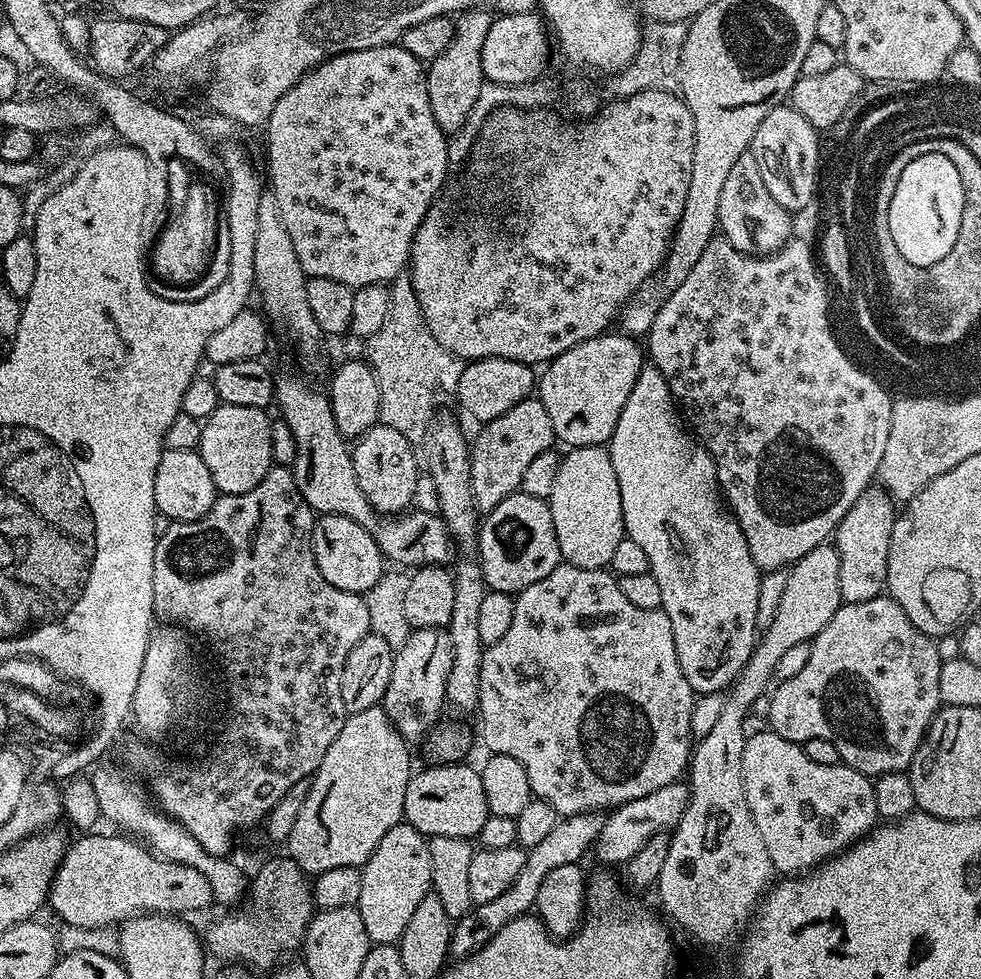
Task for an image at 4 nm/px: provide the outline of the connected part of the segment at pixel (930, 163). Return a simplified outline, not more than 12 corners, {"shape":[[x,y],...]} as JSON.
{"shape":[[928,153],[890,188],[890,237],[928,267],[964,209],[953,162]]}

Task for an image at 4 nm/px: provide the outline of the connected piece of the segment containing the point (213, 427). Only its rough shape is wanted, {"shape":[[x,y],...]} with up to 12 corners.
{"shape":[[220,403],[198,451],[226,496],[274,467],[263,408]]}

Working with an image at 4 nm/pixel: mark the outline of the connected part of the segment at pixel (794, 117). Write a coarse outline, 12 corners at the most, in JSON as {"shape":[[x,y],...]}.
{"shape":[[798,110],[762,118],[750,151],[774,202],[793,214],[814,192],[822,147]]}

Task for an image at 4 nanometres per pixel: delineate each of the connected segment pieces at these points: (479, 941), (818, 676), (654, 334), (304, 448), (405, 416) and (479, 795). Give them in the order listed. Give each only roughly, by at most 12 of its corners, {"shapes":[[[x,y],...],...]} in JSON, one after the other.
{"shapes":[[[605,817],[559,819],[509,891],[455,923],[449,955],[472,955],[535,907],[546,874],[580,864]],[[841,603],[771,689],[771,731],[907,773],[942,707],[936,640]],[[713,238],[646,333],[761,573],[835,533],[892,397],[811,246]],[[275,377],[290,465],[312,511],[345,515],[408,570],[454,552],[435,511],[381,514],[362,494],[332,401]],[[411,271],[363,341],[379,423],[429,435],[465,361],[430,334]],[[432,764],[406,786],[404,820],[425,838],[479,837],[480,768]]]}

